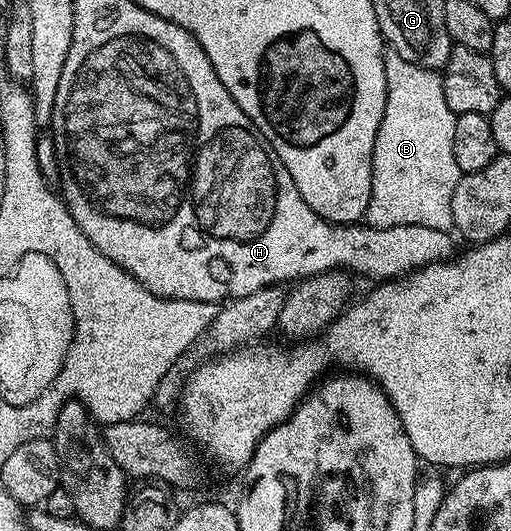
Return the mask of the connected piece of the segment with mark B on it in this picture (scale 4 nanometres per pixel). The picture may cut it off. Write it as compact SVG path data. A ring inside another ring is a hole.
M389 52L385 56L387 72L387 104L383 108L383 120L375 136L373 153L373 179L371 200L364 221L375 227L395 228L407 224L423 224L423 228L453 230L451 196L455 196L455 184L459 184L462 173L455 164L455 120L457 115L443 96L443 80L436 70L428 70L419 64L403 60L403 56Z

